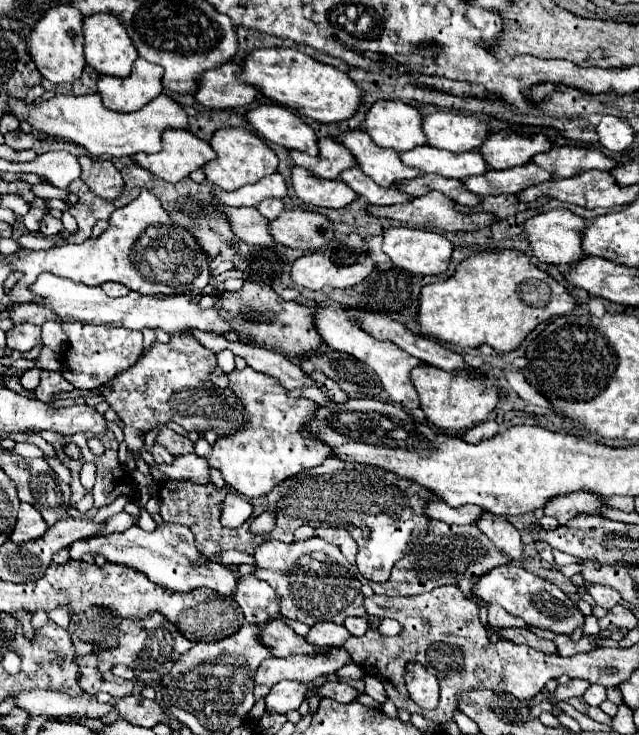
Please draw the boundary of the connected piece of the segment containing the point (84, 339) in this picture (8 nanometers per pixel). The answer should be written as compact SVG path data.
M61 323L69 345L61 357L61 369L65 381L75 389L95 389L107 383L117 373L135 365L143 353L143 335L141 331L127 331L125 327L101 327L87 323Z

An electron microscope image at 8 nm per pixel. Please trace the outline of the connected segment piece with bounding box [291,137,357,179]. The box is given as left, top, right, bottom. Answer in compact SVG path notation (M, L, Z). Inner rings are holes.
M321 137L319 139L319 155L311 157L307 153L291 151L291 159L295 165L309 169L313 175L321 179L337 179L341 171L355 167L355 157L347 147L341 147L341 143L333 137Z

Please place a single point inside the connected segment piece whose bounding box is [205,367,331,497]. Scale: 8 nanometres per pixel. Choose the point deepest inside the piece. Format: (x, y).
(274, 446)

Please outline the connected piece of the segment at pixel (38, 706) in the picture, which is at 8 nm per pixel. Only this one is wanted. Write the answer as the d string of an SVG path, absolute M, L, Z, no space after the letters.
M51 689L19 691L13 699L15 699L15 707L23 709L31 717L69 715L69 717L85 717L85 719L103 719L113 711L111 703L99 703L97 699L85 699L85 697L71 697Z

